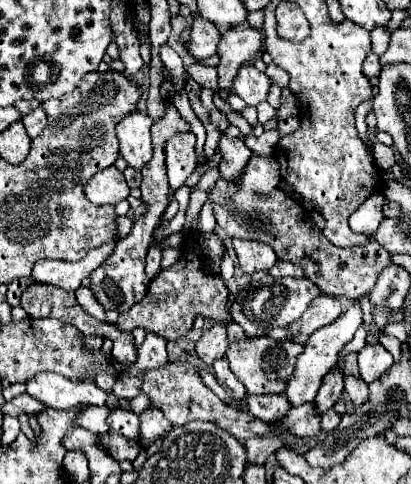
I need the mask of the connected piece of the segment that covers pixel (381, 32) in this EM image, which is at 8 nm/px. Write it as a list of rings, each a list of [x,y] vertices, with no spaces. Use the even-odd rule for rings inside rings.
[[[382,26],[382,28],[378,28],[378,30],[372,30],[370,36],[372,36],[372,52],[378,54],[378,56],[382,56],[384,50],[386,50],[386,46],[388,46],[390,32],[386,32],[386,28]]]

